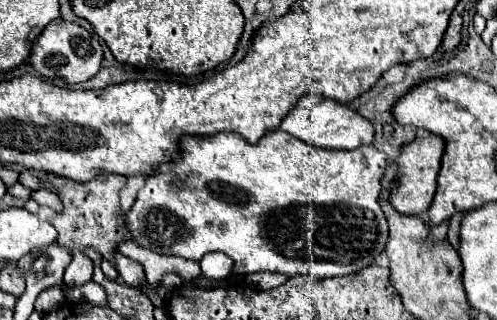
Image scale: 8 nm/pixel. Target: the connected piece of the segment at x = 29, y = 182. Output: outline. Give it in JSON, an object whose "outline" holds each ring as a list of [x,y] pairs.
{"outline":[[[27,170],[19,174],[19,184],[23,184],[25,188],[31,188],[31,190],[35,190],[35,188],[39,188],[39,186],[41,186],[41,188],[45,188],[45,186],[43,186],[43,182],[41,182],[37,176],[33,176],[31,172],[27,172]]]}

